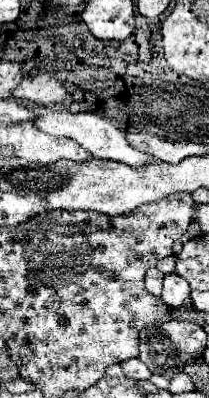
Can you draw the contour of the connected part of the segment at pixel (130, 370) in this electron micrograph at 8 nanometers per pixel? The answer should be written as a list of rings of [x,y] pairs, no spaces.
[[[129,359],[129,361],[123,361],[121,363],[123,367],[123,373],[129,377],[129,379],[149,379],[151,377],[151,371],[141,363],[141,359]]]

